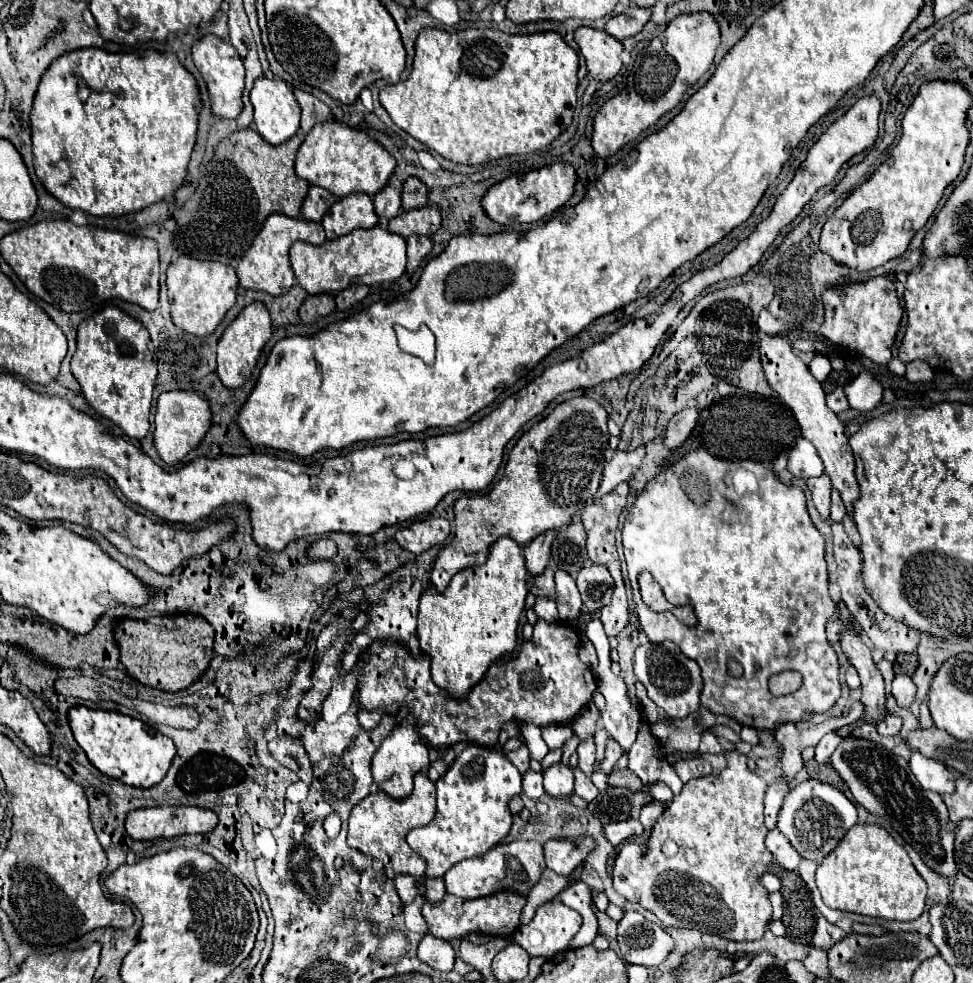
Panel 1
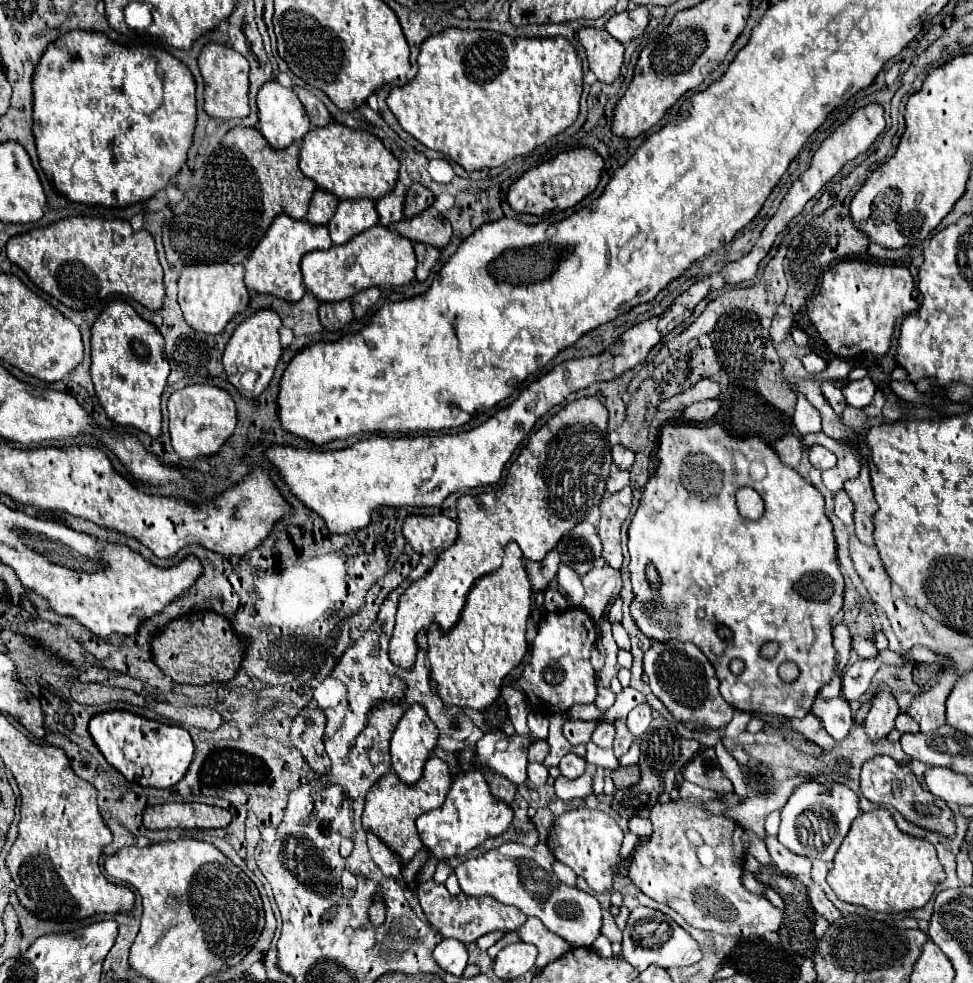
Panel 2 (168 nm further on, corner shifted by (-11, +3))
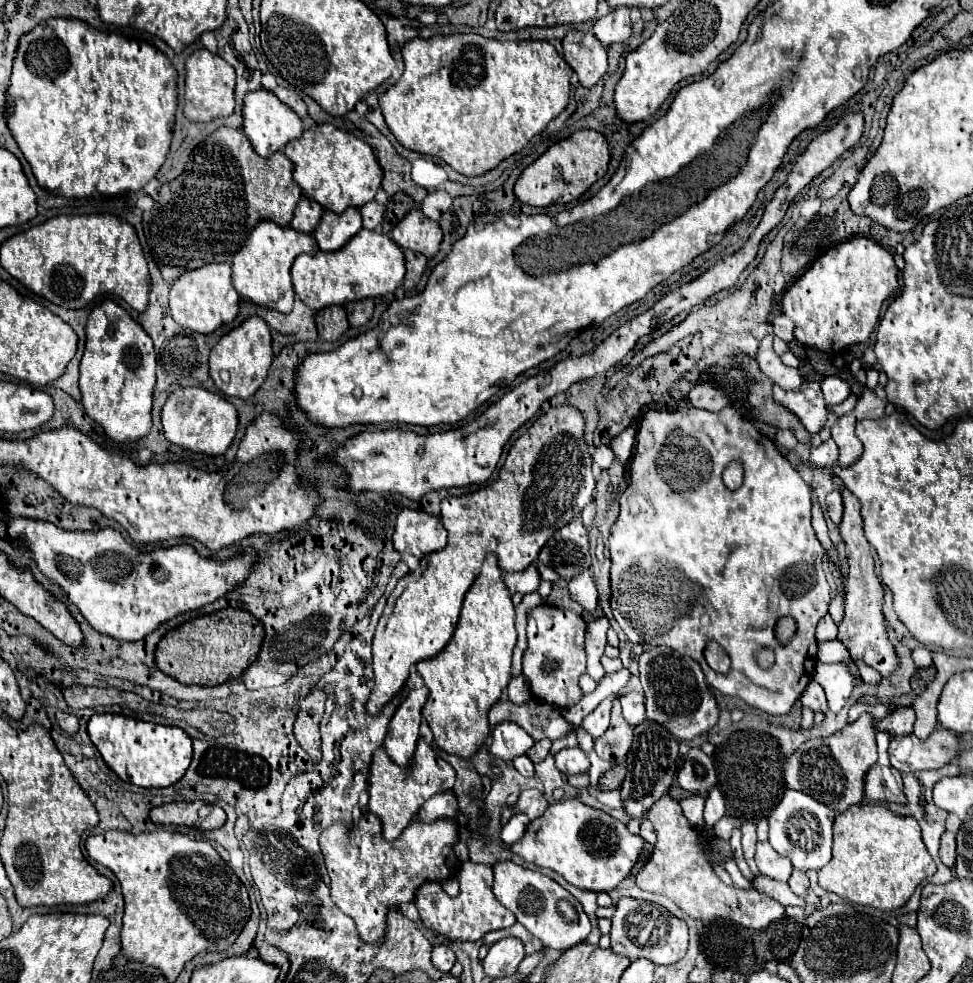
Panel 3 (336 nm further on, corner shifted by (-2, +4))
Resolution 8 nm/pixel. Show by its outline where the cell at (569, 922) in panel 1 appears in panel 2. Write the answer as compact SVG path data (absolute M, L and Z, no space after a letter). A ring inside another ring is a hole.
M544 841L536 843L534 847L524 847L520 843L504 843L484 855L464 859L454 869L454 875L466 895L490 895L504 905L518 907L528 917L540 919L570 947L592 947L602 929L600 903L590 893L560 883L552 871L554 859L550 855L552 853Z

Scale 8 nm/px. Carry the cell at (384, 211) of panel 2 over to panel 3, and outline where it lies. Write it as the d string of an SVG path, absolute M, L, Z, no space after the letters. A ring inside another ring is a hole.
M373 200L373 202L369 202L369 204L365 204L361 208L361 216L363 216L363 228L375 230L375 226L381 224L383 218L385 218L385 206L383 204L377 204Z

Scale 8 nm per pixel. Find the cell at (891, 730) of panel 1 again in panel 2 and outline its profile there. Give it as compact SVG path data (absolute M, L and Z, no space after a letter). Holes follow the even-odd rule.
M900 713L900 715L896 717L896 727L890 731L888 739L890 739L890 741L898 741L904 733L918 733L918 731L920 731L920 729L918 729L916 721L912 721L912 717L908 717L906 713Z

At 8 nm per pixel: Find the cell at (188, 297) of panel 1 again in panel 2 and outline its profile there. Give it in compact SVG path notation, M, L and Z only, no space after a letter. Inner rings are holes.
M230 263L190 265L190 267L184 267L180 273L178 303L188 325L200 333L208 333L208 335L222 333L228 321L246 309L248 299L250 297L244 285L242 265L230 265Z

